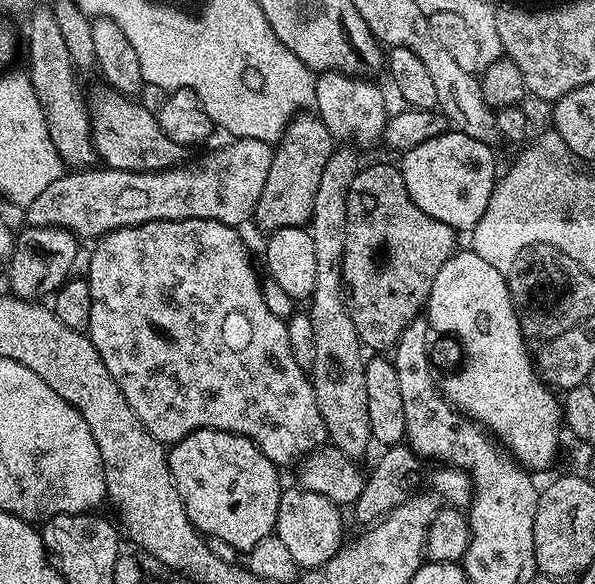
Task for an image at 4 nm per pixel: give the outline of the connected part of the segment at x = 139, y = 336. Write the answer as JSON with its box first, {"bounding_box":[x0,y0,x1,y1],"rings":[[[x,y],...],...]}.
{"bounding_box":[85,218,328,466],"rings":[[[185,218],[154,220],[118,228],[98,237],[91,248],[92,261],[89,262],[85,275],[89,294],[93,298],[93,310],[89,310],[89,326],[85,331],[91,337],[97,354],[101,354],[101,362],[105,362],[109,374],[113,374],[113,382],[117,382],[121,394],[125,394],[125,402],[133,406],[133,414],[141,418],[145,430],[149,430],[149,434],[153,434],[153,438],[157,438],[160,444],[170,446],[197,430],[212,428],[249,438],[259,447],[261,454],[265,454],[265,458],[272,460],[276,466],[295,466],[304,456],[308,456],[310,452],[318,452],[328,443],[325,422],[313,394],[311,377],[304,368],[297,366],[297,358],[293,358],[285,321],[277,318],[277,314],[272,314],[269,306],[265,306],[261,276],[255,273],[251,256],[247,253],[247,244],[239,237],[239,232],[238,227],[216,220]]]}

